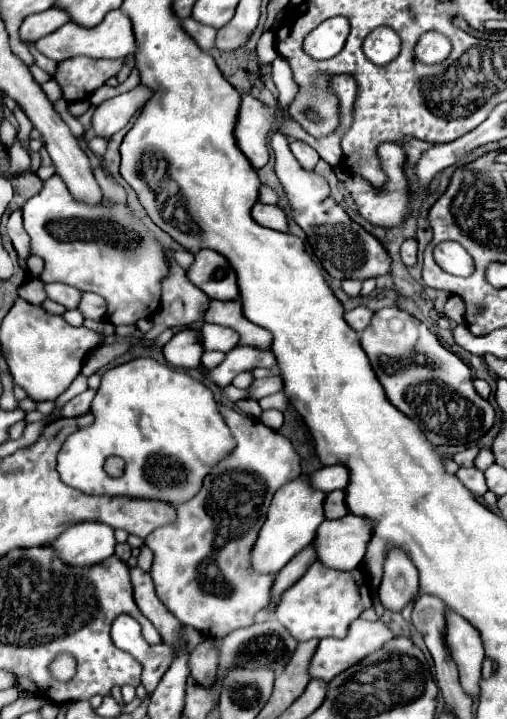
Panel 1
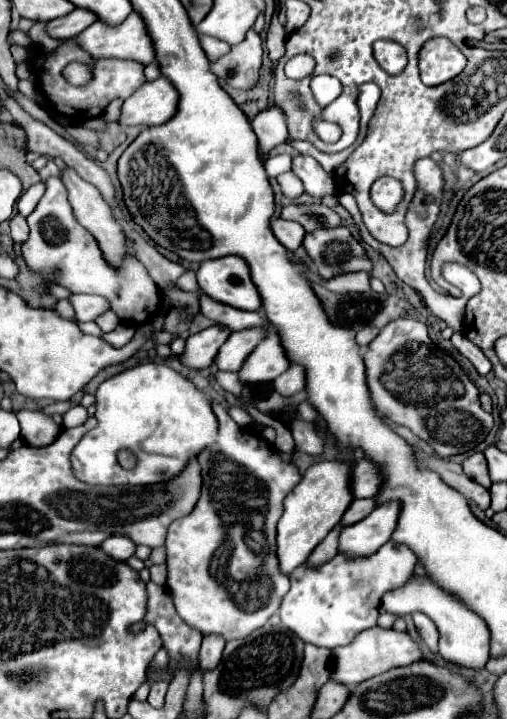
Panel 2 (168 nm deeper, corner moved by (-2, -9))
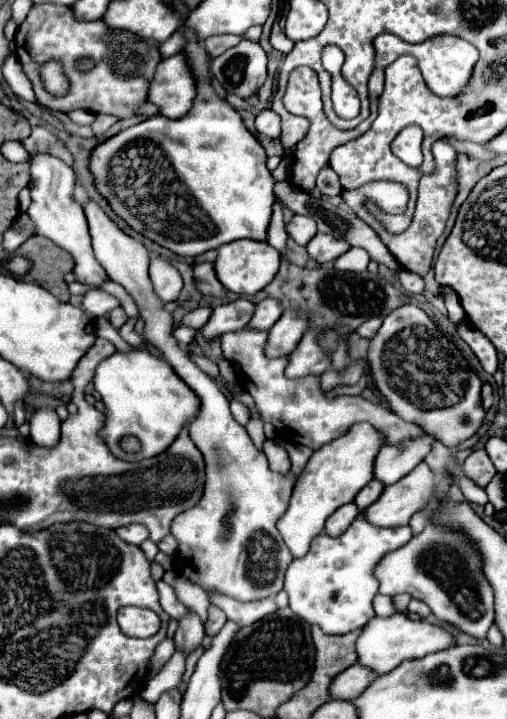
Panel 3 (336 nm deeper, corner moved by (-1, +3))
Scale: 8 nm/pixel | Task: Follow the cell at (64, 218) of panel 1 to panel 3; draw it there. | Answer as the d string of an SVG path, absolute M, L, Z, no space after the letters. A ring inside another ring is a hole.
M37 154L31 156L31 206L27 210L33 226L35 226L35 234L45 236L49 240L53 240L57 246L69 250L69 254L75 260L75 280L81 284L103 284L109 282L109 276L105 272L105 268L95 260L93 256L93 248L91 248L91 236L89 236L89 228L87 228L87 220L85 214L79 206L79 202L75 202L75 198L71 198L71 190L75 186L75 176L71 166L67 166L63 160L49 156L49 154Z

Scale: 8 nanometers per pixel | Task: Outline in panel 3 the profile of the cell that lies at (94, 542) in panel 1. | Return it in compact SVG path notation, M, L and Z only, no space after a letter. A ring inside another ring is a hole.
M129 524L129 526L117 528L115 532L117 532L117 536L119 536L123 542L127 542L127 544L135 544L135 546L139 546L143 540L149 538L147 528L141 526L141 524Z

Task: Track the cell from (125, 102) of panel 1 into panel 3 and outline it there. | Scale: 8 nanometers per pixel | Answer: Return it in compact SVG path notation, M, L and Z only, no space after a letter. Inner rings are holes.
M183 54L159 62L147 96L167 118L181 118L189 112L195 98L195 80Z

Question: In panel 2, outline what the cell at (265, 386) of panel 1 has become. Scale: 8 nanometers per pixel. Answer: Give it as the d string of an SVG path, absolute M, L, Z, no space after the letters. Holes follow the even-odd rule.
M292 364L284 374L280 374L276 380L274 380L274 390L282 396L294 396L296 392L304 390L306 386L306 372L302 366L298 364Z

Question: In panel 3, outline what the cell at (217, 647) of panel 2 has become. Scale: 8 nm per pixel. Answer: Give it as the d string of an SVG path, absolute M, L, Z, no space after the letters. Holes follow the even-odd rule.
M209 606L209 618L207 618L207 622L205 622L205 634L207 636L217 636L217 632L225 626L225 622L227 622L227 618L225 618L225 614L223 614L223 610L219 610L217 606Z

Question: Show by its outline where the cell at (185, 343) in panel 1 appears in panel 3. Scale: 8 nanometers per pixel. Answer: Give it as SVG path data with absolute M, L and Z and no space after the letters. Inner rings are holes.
M239 298L235 302L227 302L221 306L215 306L211 318L201 328L201 334L207 342L219 338L225 332L241 330L253 316L255 304L251 304L247 298Z

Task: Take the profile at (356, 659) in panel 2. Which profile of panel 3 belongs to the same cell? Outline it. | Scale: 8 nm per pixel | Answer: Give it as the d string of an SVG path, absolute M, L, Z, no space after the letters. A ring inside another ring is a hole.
M395 612L387 618L375 616L361 628L361 634L357 638L357 664L373 670L375 674L385 674L397 668L401 660L421 658L429 652L445 650L449 646L453 646L453 638L439 626L433 626L425 620L409 620L405 614Z

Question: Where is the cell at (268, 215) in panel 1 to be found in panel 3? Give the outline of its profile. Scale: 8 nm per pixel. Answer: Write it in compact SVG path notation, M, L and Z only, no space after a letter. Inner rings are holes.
M295 214L289 222L287 222L287 234L301 246L305 246L315 234L317 234L317 228L313 224L313 220L309 216L301 216L301 214Z

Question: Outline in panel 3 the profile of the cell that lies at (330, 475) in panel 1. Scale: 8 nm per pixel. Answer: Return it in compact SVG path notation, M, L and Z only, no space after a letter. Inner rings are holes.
M423 436L419 440L405 440L399 446L381 446L373 468L375 480L389 486L407 476L427 456L433 440L433 436Z

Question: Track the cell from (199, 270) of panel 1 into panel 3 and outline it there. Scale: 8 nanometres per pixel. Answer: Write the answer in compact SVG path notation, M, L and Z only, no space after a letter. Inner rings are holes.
M235 240L229 244L223 244L221 248L217 248L217 258L213 262L215 274L219 278L219 282L241 296L253 296L257 292L261 292L275 276L277 268L279 268L279 252L275 248L271 248L267 242L253 242L253 240Z

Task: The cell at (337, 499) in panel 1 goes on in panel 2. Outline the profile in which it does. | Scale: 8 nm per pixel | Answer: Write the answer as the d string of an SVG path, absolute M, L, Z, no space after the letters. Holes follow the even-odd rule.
M364 498L364 500L354 500L350 504L350 508L346 510L346 514L342 516L342 524L350 526L354 522L360 522L364 516L368 516L372 510L376 508L376 500L374 498Z

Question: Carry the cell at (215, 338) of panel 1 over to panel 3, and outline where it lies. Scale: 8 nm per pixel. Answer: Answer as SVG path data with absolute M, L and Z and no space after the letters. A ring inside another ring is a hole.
M267 298L267 300L263 300L263 302L257 304L255 314L253 314L253 318L249 320L249 324L247 324L245 328L259 330L259 332L269 330L269 328L279 320L281 314L283 314L283 310L281 310L281 306L277 304L277 300Z

